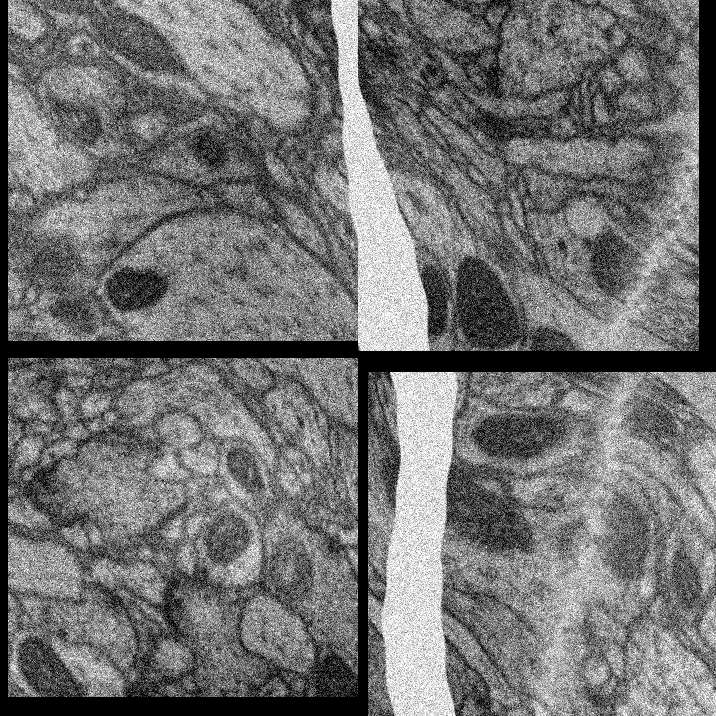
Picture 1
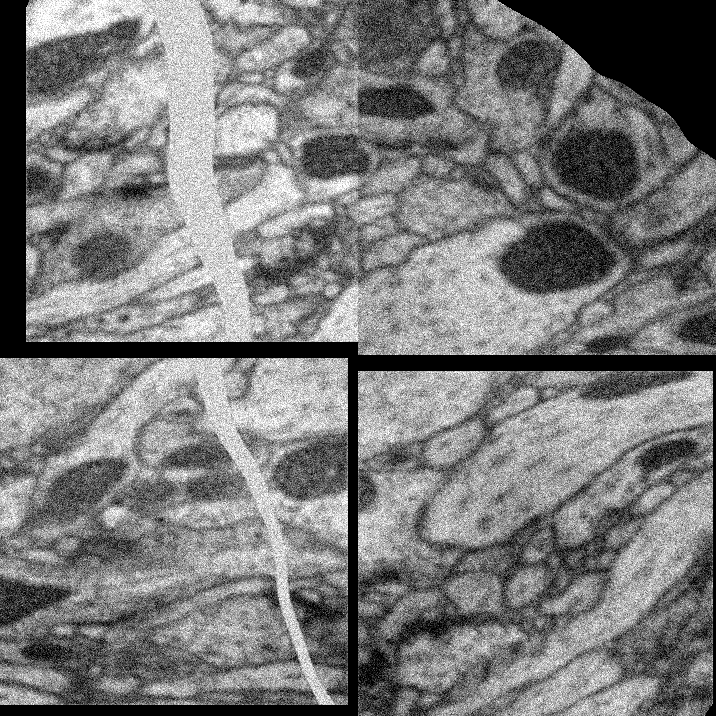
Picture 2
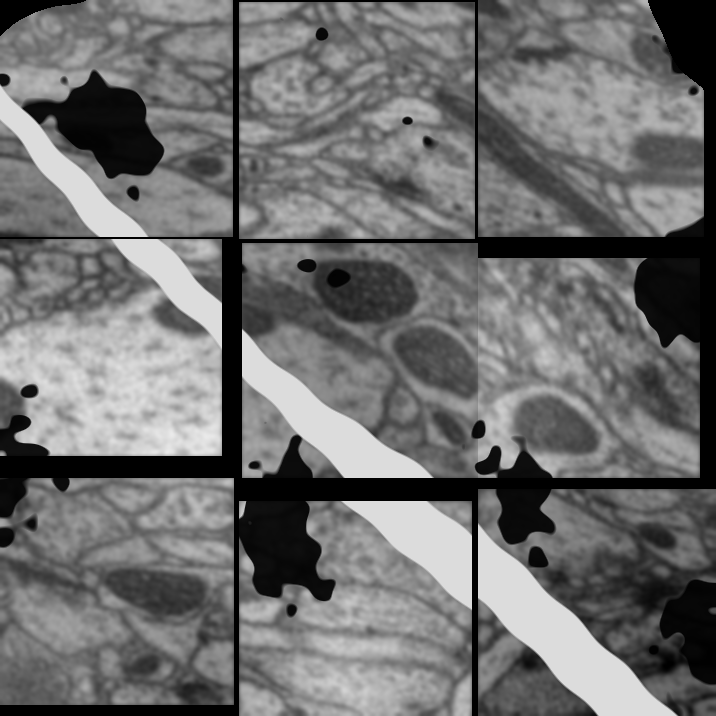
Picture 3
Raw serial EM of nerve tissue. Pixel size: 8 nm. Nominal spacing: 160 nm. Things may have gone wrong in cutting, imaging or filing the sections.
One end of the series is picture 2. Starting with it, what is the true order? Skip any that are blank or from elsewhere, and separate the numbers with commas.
2, 3, 1

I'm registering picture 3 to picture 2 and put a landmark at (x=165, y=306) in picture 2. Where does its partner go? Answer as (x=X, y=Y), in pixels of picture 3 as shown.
(x=370, y=606)

